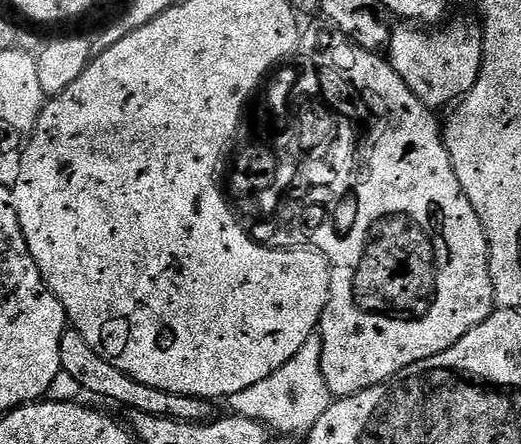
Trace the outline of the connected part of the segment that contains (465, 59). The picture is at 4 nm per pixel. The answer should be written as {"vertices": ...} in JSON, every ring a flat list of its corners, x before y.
{"vertices":[[458,20,455,24,449,24,433,30,422,26,395,27,390,33,390,65,394,67,396,74,400,74,408,90,412,90,412,94,416,94,416,98,420,98,420,102,427,104,431,110,449,109,469,94,472,86,476,86,476,78,482,65,481,23,465,24]]}

